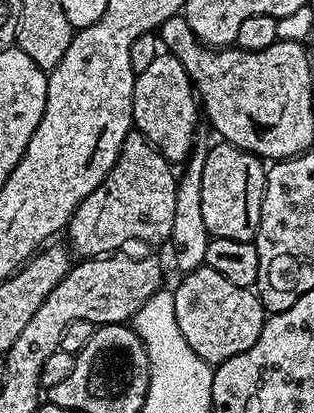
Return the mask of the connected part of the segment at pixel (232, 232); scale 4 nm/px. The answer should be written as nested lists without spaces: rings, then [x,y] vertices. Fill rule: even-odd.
[[[219,143],[204,155],[202,167],[202,220],[206,222],[206,231],[212,237],[222,239],[242,239],[252,241],[260,226],[262,215],[262,199],[264,198],[264,178],[266,165],[255,153],[247,153],[237,145]]]

